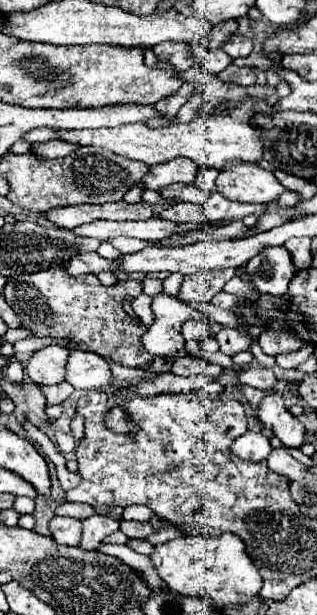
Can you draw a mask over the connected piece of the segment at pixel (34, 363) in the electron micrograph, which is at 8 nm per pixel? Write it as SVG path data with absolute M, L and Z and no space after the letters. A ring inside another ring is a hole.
M48 346L34 352L26 362L26 374L32 382L42 386L52 386L64 382L64 366L68 360L68 350L60 346Z

